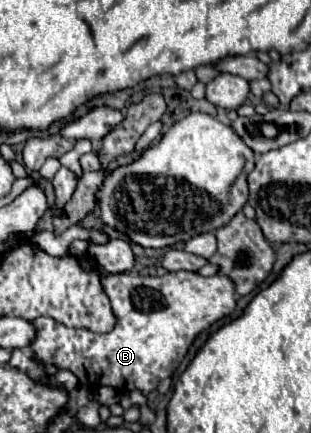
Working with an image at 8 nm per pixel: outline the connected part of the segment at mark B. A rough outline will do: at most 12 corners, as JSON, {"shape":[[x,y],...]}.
{"shape":[[104,275],[116,327],[50,317],[30,351],[148,395],[236,309],[226,275]]}

